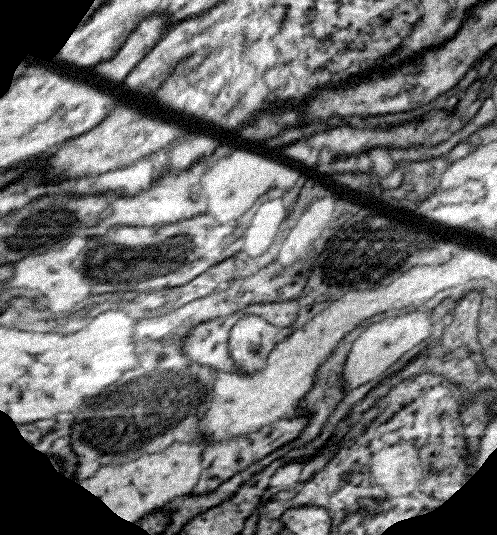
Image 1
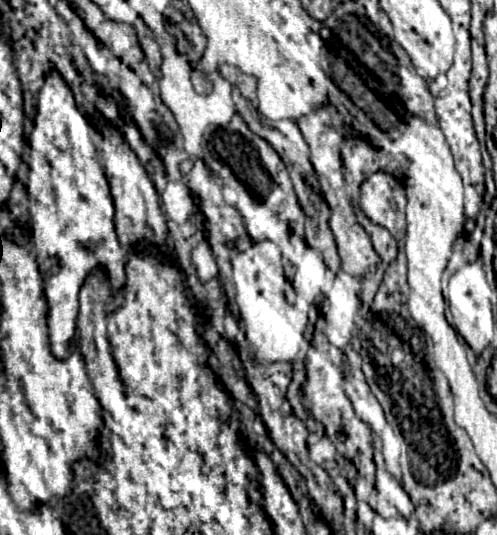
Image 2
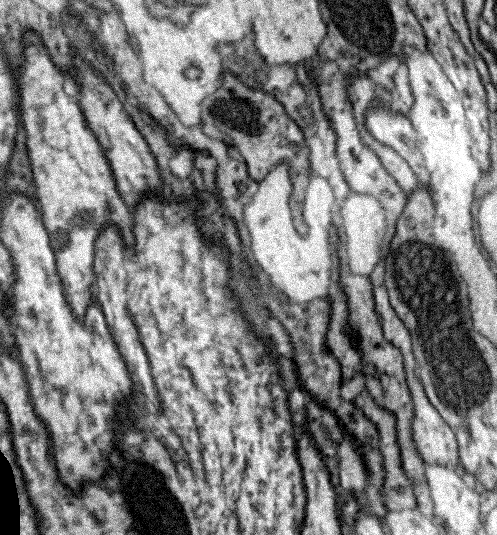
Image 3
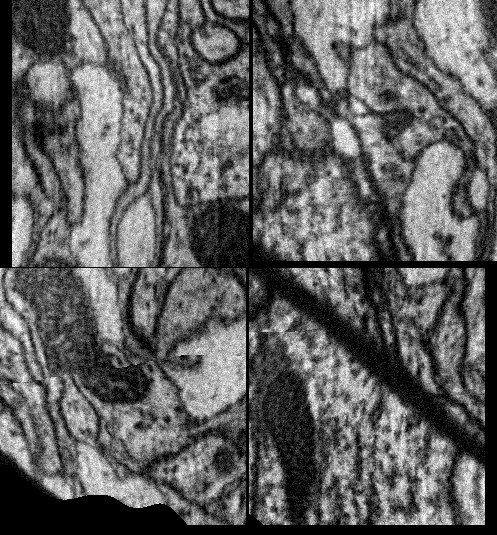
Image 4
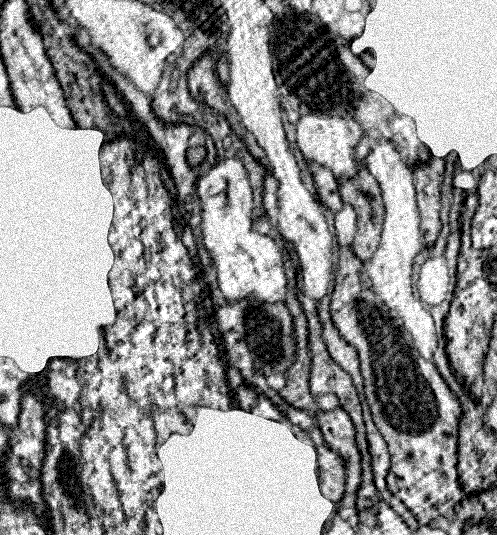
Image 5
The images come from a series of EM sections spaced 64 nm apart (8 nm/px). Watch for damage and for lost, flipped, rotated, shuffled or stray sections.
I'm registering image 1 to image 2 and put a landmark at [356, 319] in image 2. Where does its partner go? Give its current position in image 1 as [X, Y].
[322, 239]

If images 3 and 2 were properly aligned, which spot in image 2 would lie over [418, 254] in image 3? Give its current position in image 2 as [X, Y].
[395, 333]

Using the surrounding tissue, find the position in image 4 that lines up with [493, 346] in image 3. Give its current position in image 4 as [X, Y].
[120, 357]

